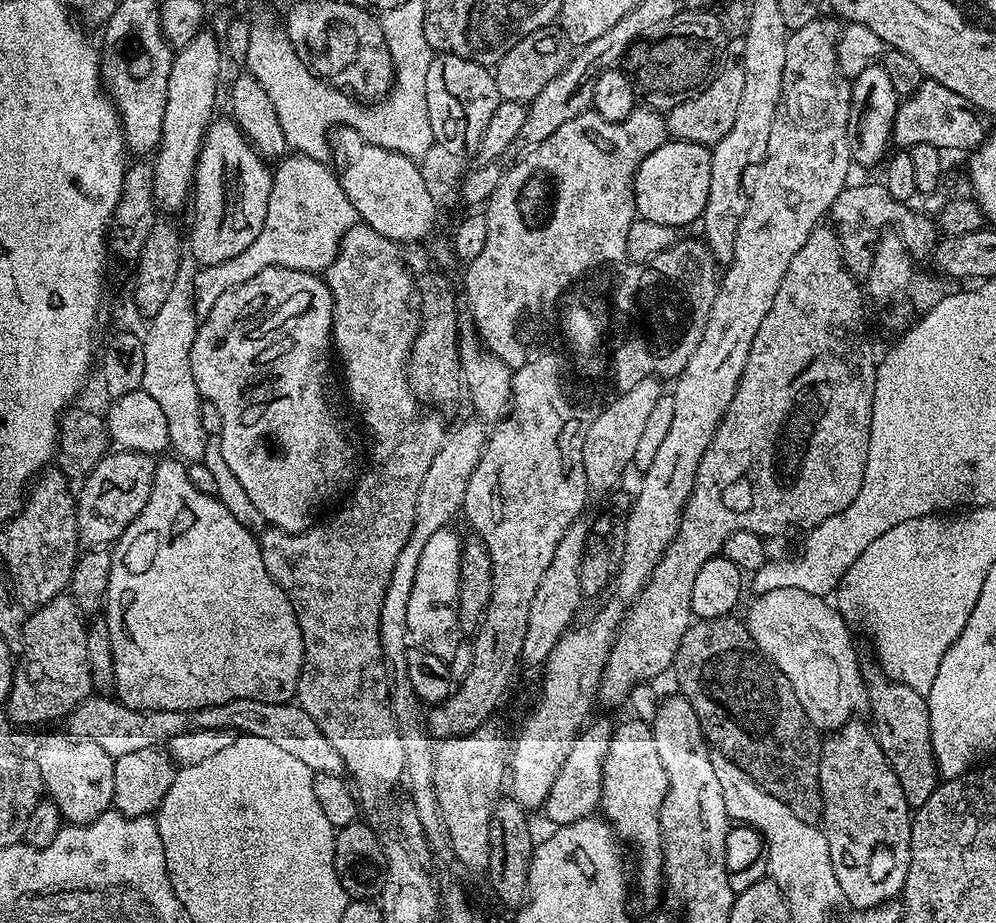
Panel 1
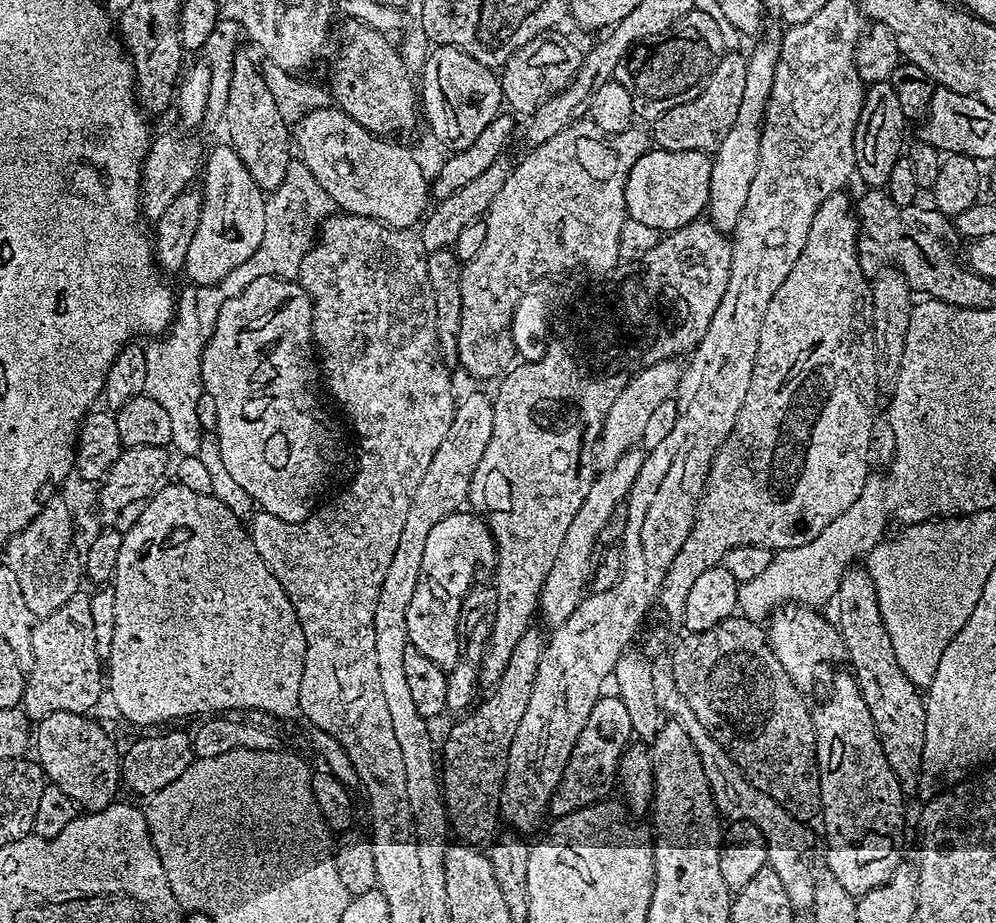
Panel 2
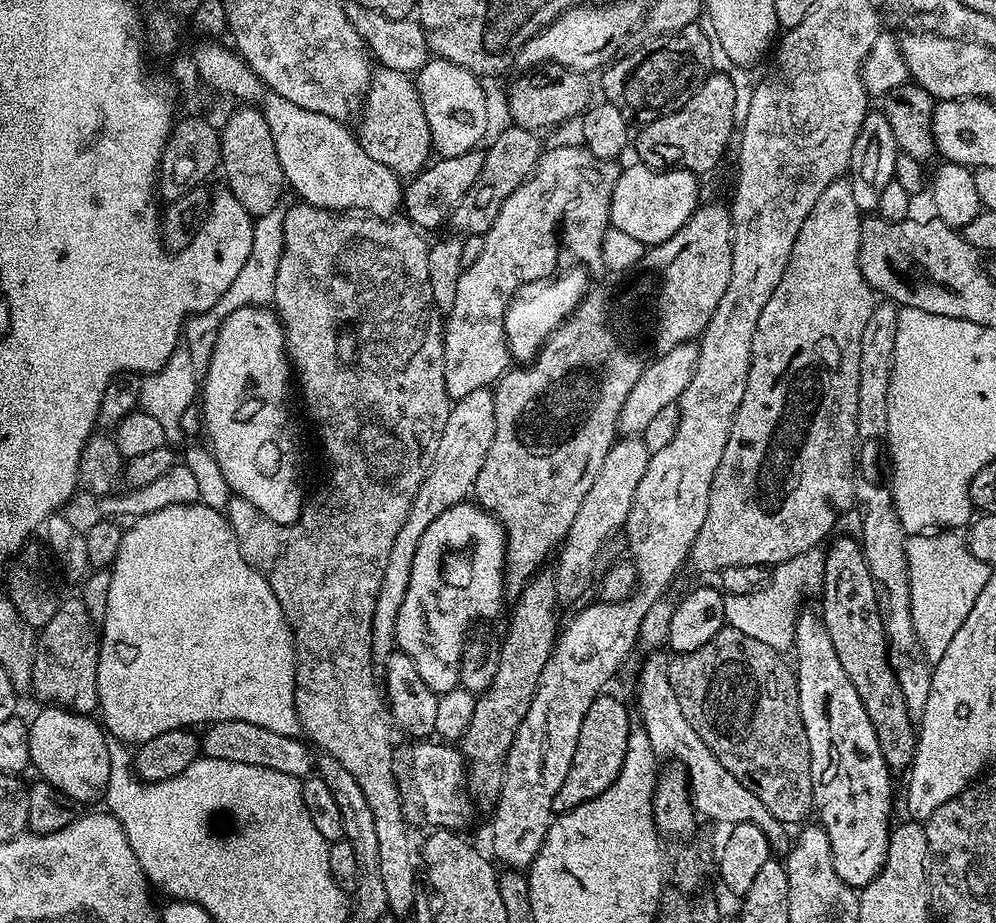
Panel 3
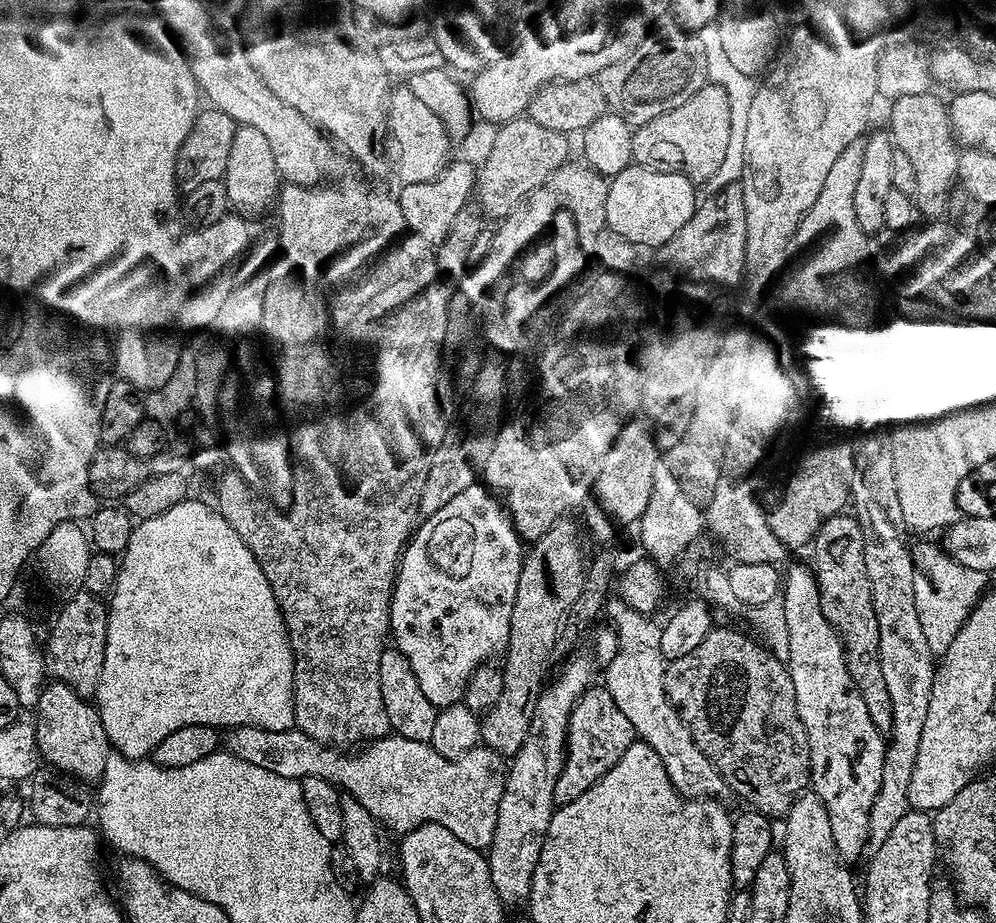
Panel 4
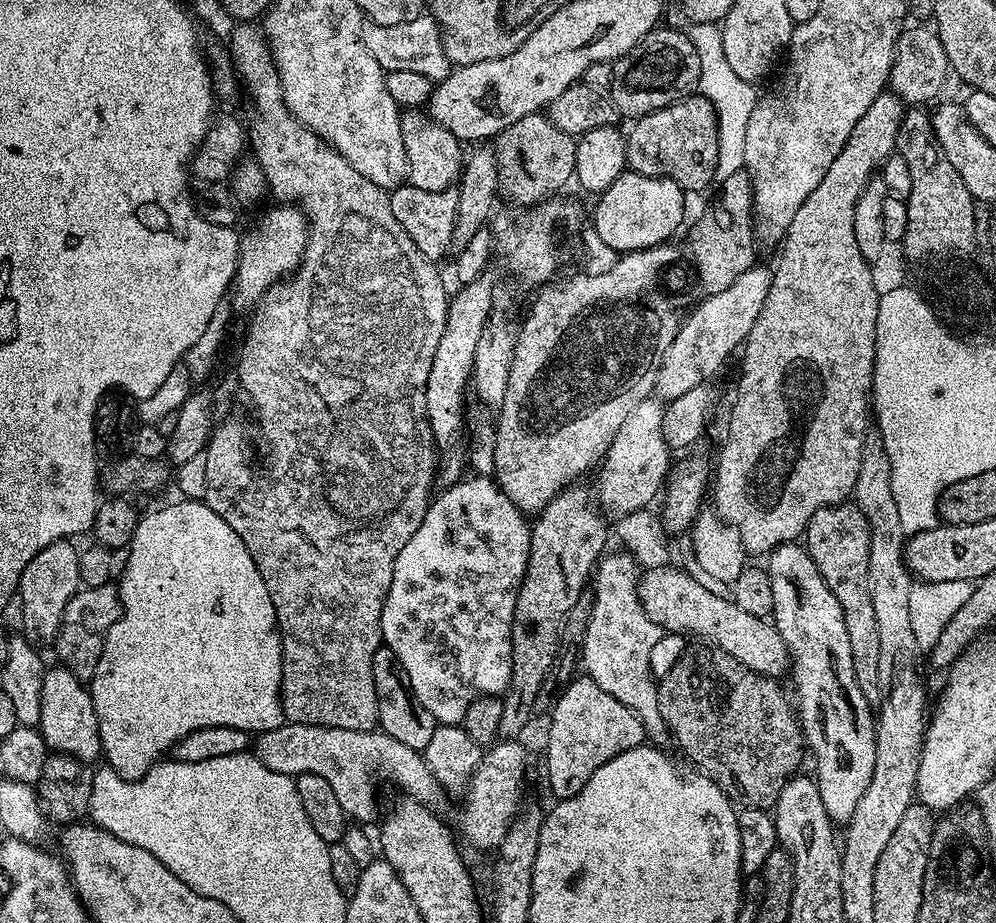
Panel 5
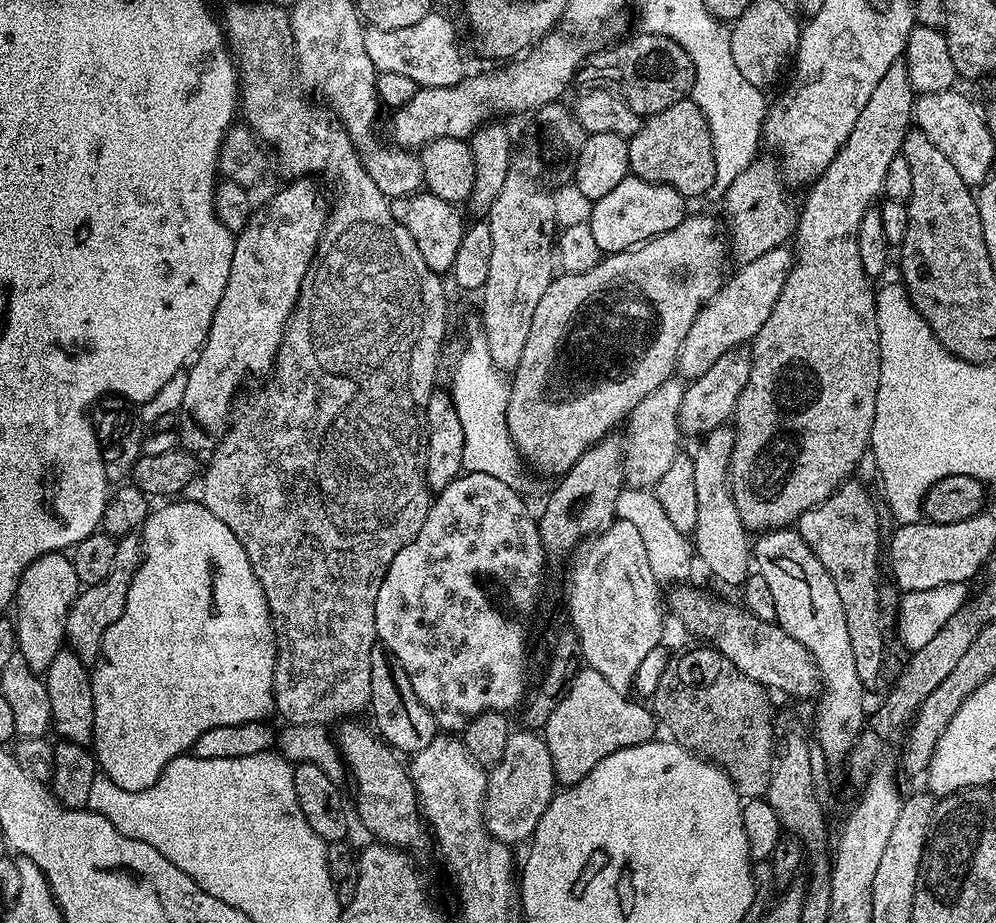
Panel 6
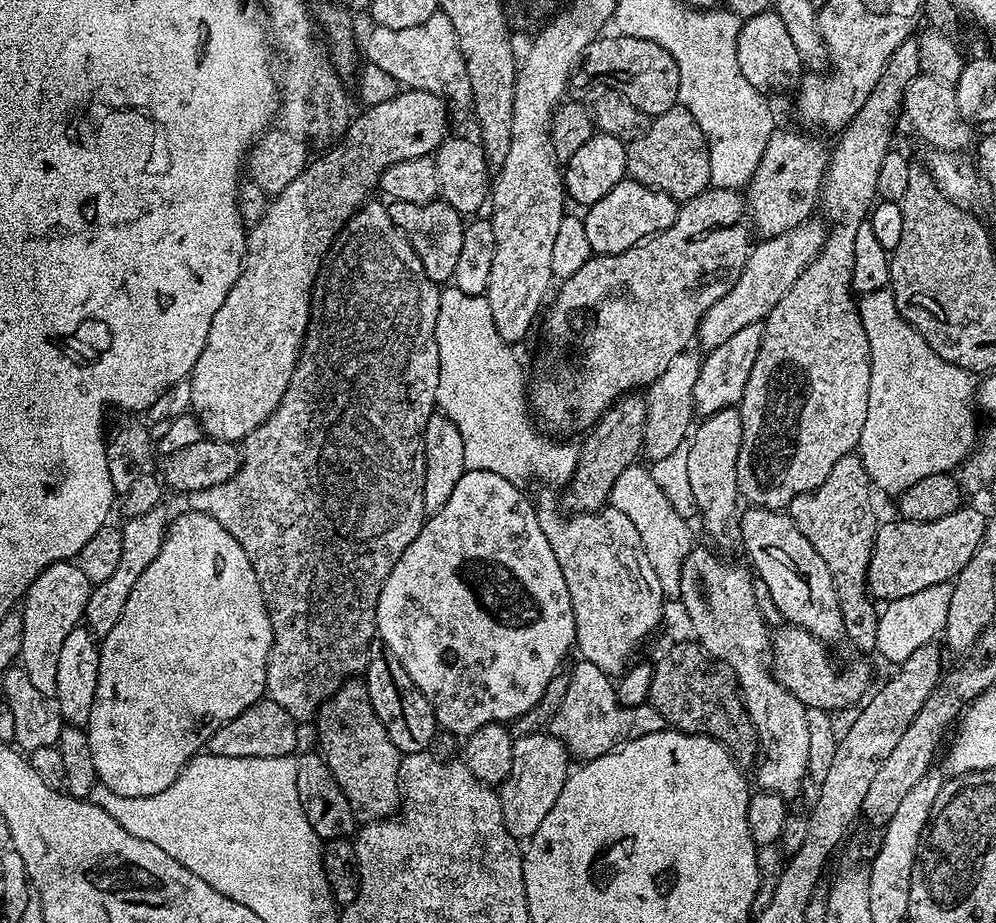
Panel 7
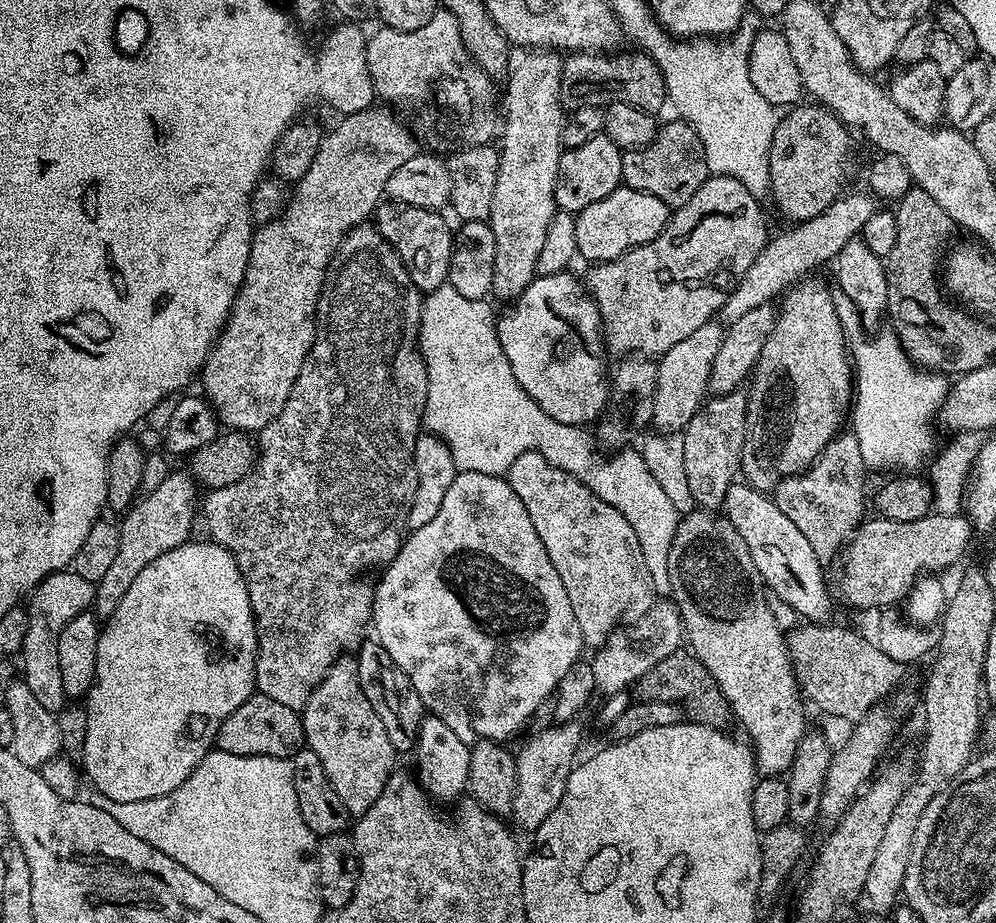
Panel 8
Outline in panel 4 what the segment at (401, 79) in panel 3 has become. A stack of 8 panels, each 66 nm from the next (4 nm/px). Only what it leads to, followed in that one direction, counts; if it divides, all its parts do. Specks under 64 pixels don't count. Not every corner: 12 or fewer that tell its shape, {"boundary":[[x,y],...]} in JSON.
{"boundary":[[406,86],[391,89],[386,132],[401,185],[448,167],[450,137]]}

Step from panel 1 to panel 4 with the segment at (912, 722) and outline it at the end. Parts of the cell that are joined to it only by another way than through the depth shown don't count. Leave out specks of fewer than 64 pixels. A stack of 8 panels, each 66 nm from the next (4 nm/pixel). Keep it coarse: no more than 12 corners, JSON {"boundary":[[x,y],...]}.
{"boundary":[[832,516],[810,567],[870,722],[891,733],[864,527]]}

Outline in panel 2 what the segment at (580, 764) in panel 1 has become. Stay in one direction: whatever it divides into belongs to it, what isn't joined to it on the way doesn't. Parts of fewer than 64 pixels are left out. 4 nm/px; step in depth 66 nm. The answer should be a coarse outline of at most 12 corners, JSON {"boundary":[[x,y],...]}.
{"boundary":[[619,695],[590,710],[548,803],[559,818],[601,803],[633,731]]}

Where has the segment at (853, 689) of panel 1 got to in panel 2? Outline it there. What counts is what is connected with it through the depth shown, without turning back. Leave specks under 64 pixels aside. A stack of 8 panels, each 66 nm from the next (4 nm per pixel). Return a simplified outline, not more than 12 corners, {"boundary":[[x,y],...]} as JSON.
{"boundary":[[804,606],[769,617],[766,639],[797,684],[845,657],[839,629]]}

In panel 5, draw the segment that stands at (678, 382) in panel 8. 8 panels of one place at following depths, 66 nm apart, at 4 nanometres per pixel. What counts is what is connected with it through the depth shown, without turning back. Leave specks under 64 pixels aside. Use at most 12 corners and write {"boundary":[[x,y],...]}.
{"boundary":[[638,402],[598,468],[598,500],[647,509],[670,471],[665,405]]}

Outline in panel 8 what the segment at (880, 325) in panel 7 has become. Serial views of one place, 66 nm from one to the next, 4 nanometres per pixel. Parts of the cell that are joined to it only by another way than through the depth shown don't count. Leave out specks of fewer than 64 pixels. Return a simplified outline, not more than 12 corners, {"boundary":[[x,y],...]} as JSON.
{"boundary":[[891,330],[854,352],[865,469],[916,470],[949,381]]}

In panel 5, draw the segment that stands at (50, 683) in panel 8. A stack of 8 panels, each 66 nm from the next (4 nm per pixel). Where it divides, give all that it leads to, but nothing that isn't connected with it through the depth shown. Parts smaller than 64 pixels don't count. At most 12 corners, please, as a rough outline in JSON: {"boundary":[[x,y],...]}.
{"boundary":[[59,540],[20,576],[25,639],[53,643],[82,581],[77,545]]}

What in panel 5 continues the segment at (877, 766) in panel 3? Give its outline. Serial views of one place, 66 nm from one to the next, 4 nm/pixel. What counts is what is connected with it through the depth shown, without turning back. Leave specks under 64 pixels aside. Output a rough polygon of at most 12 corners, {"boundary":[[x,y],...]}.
{"boundary":[[796,542],[770,616],[833,825],[874,778],[874,708],[842,606]]}

